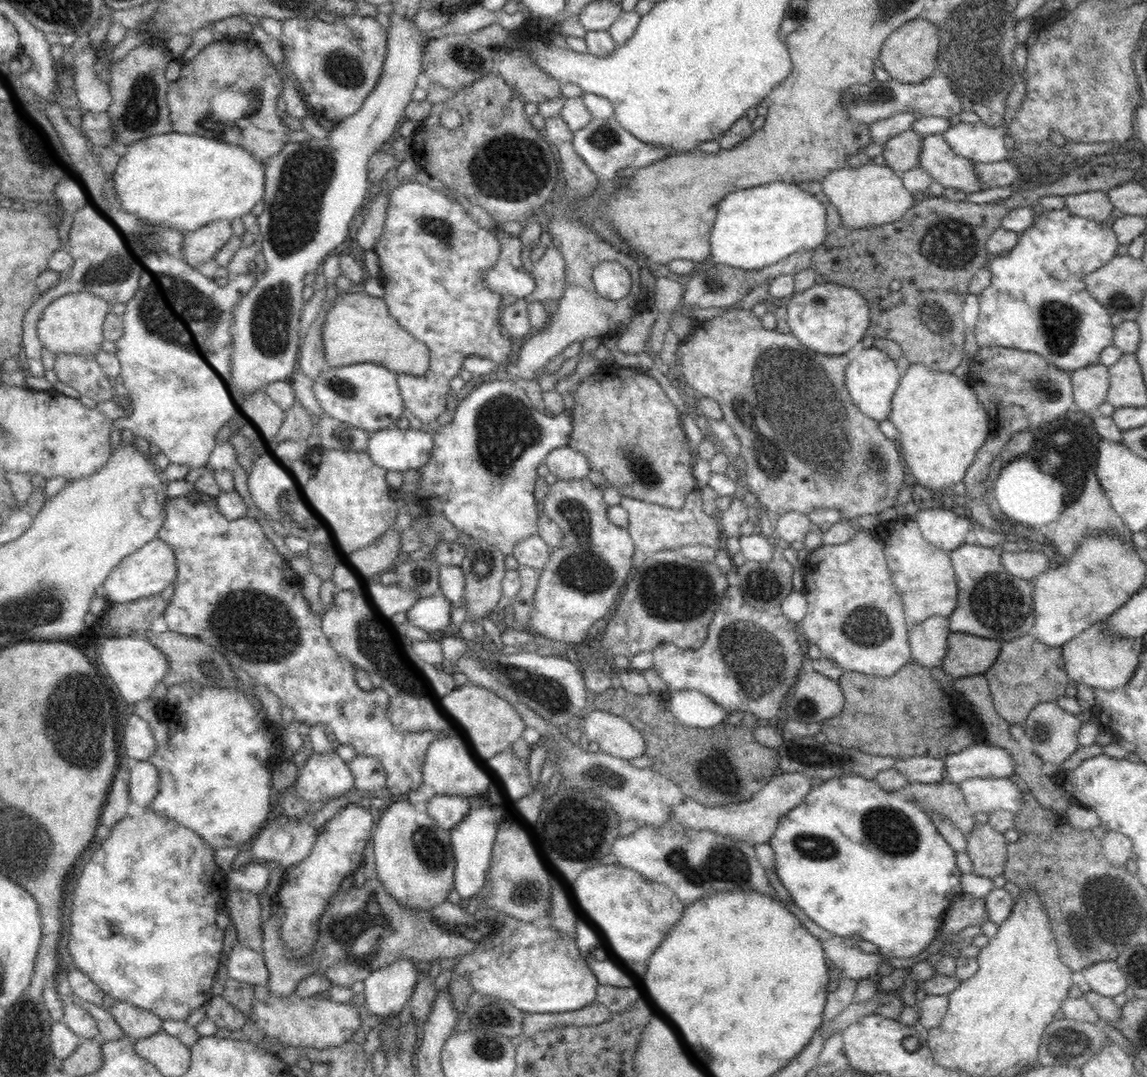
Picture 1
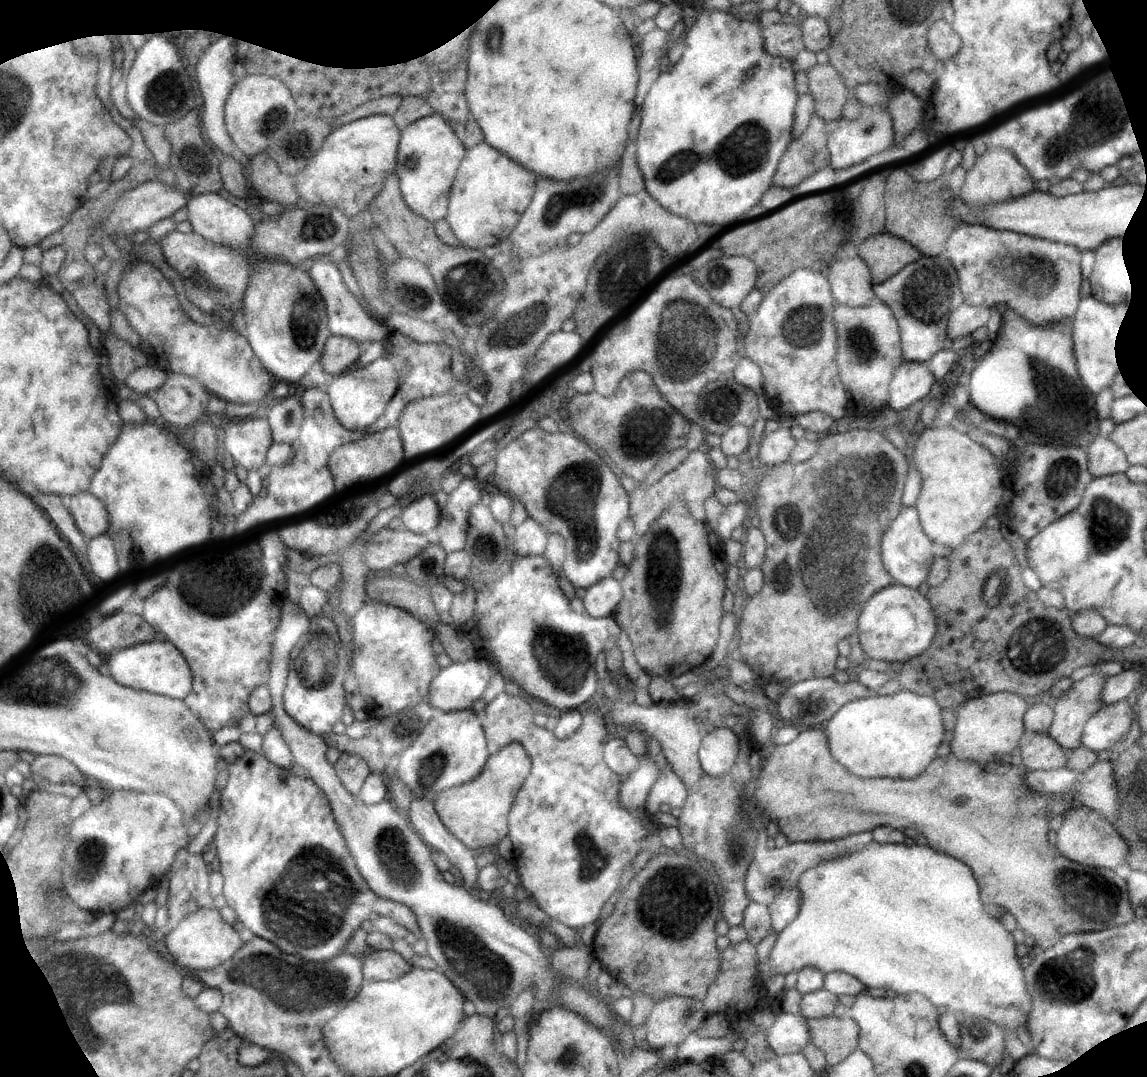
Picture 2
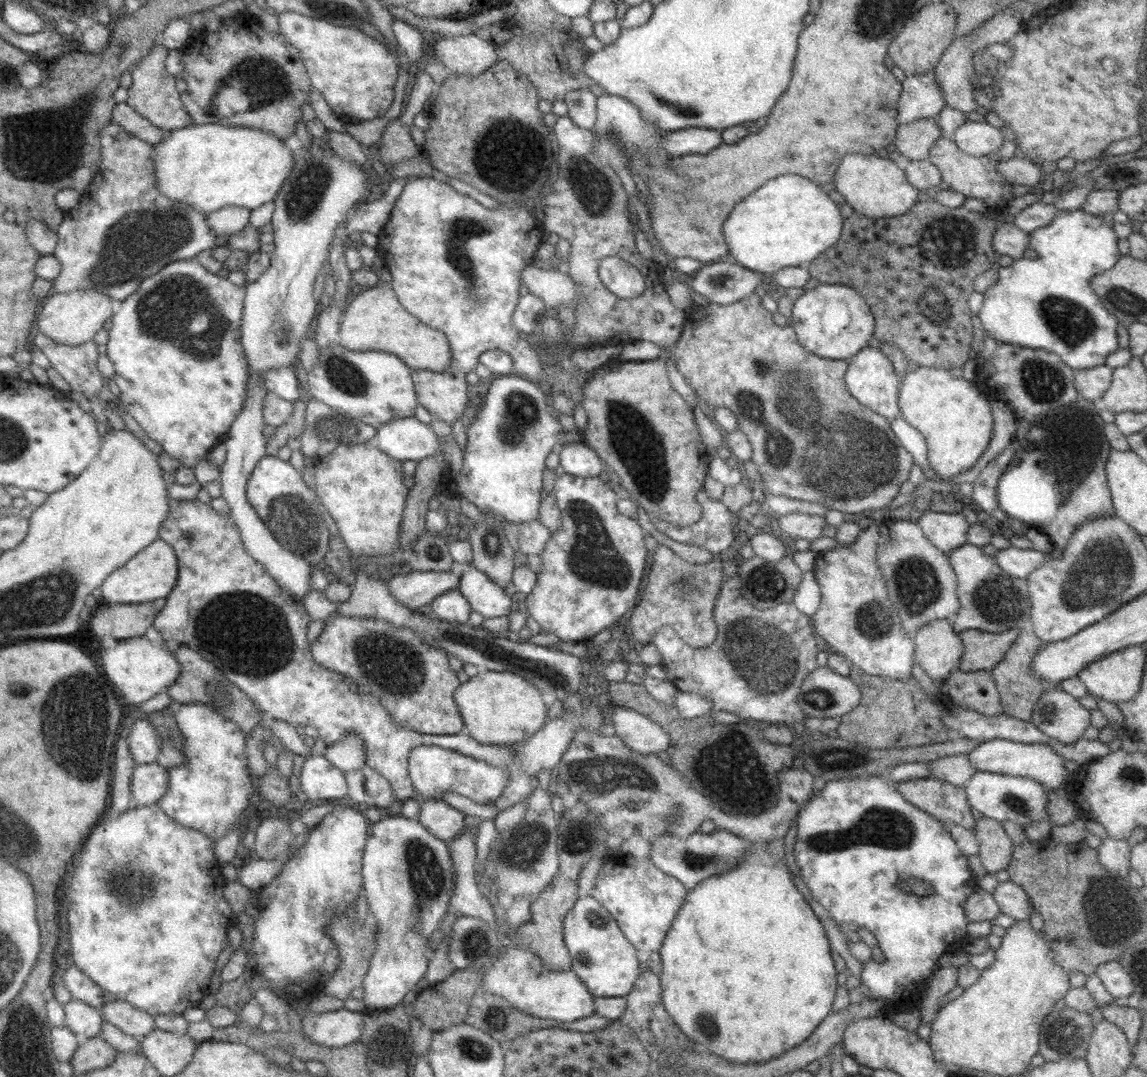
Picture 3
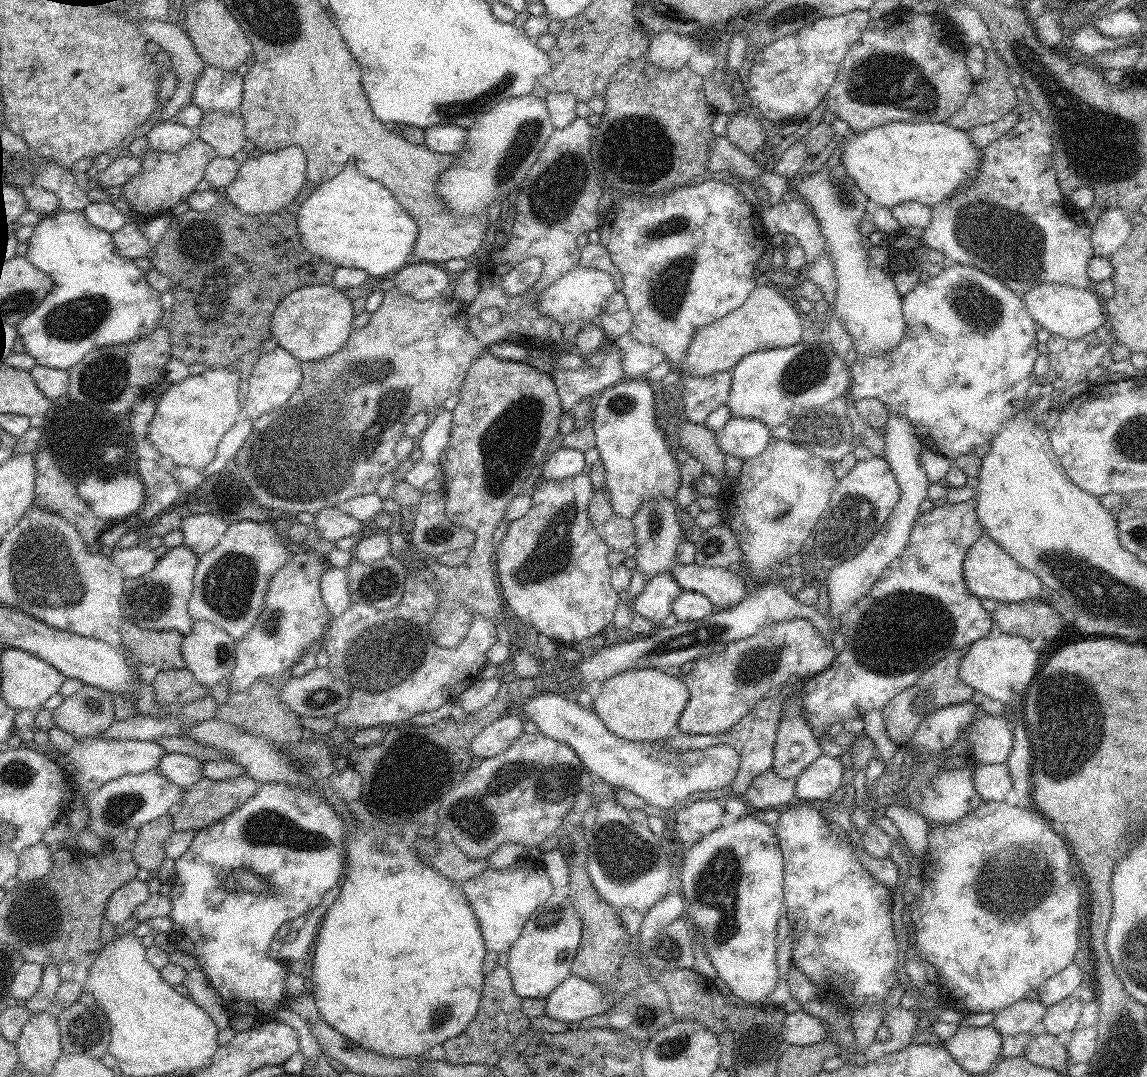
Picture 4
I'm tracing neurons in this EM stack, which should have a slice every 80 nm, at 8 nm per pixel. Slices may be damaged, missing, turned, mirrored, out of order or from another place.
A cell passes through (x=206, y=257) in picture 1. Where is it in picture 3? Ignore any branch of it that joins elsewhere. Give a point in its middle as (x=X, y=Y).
(x=230, y=221)

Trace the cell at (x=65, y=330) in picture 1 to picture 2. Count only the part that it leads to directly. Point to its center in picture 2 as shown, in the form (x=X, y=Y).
(x=204, y=938)

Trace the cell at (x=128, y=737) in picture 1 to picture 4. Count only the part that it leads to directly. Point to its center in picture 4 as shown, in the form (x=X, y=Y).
(x=989, y=740)

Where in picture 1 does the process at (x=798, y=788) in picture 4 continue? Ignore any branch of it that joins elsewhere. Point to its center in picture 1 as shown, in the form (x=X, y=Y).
(x=325, y=777)

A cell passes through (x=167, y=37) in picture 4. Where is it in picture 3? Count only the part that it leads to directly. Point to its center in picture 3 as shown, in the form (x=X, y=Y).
(x=953, y=75)

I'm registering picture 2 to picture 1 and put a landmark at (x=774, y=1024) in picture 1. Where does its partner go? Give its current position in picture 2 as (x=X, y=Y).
(x=567, y=24)

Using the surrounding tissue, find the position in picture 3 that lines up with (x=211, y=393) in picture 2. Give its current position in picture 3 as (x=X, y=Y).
(x=305, y=838)

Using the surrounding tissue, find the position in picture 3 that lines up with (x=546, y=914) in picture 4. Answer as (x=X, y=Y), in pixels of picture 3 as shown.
(x=600, y=914)

